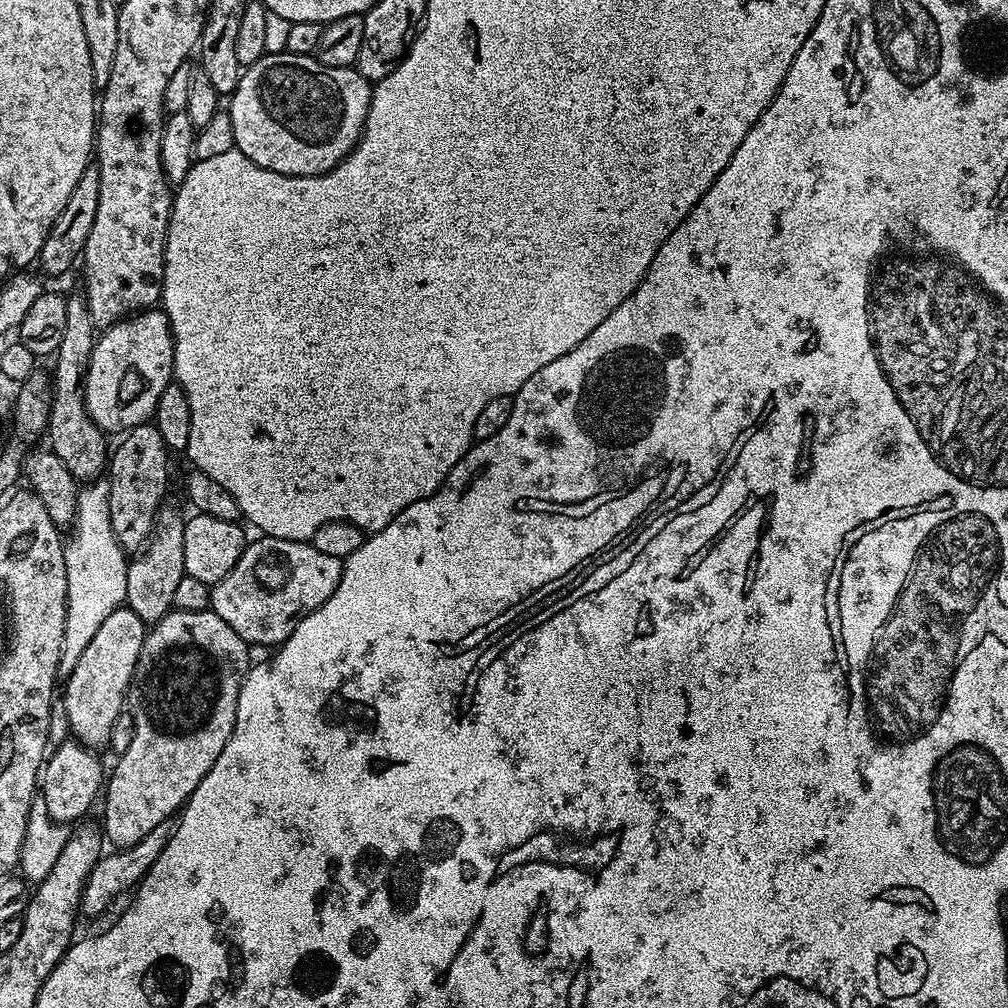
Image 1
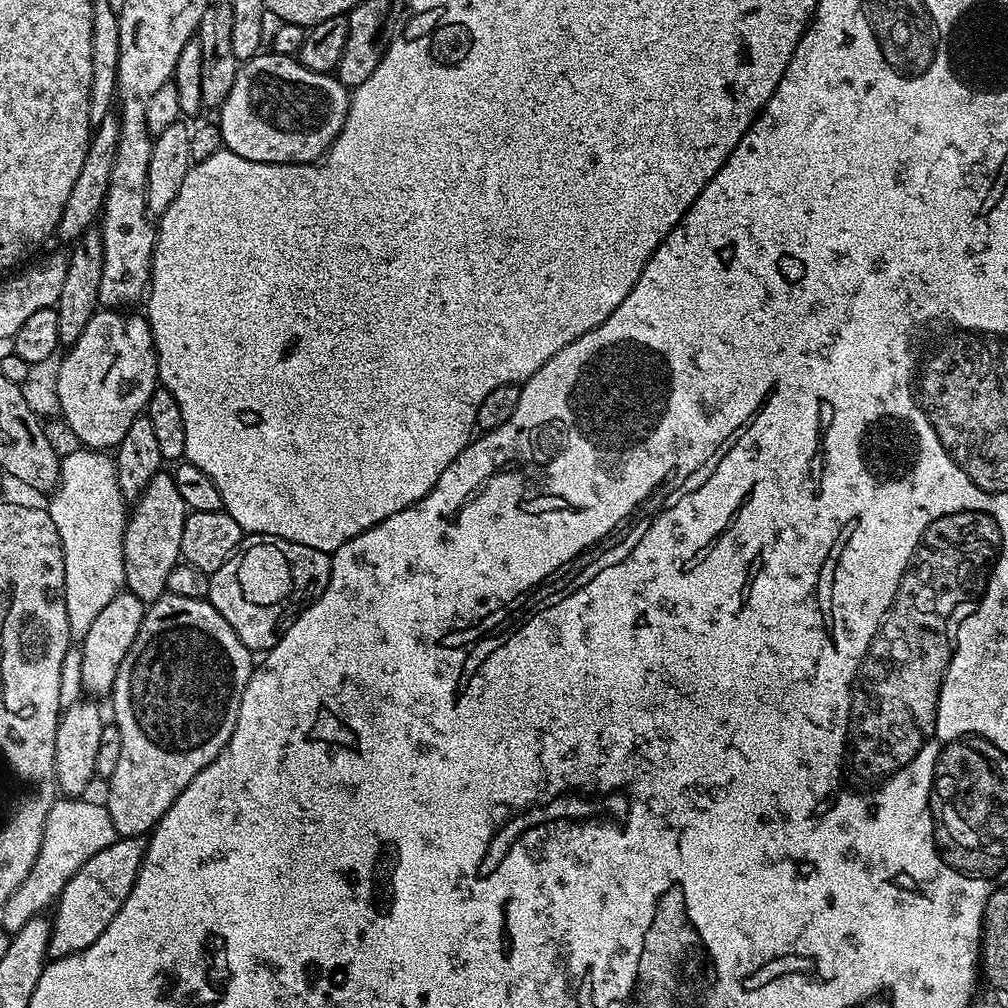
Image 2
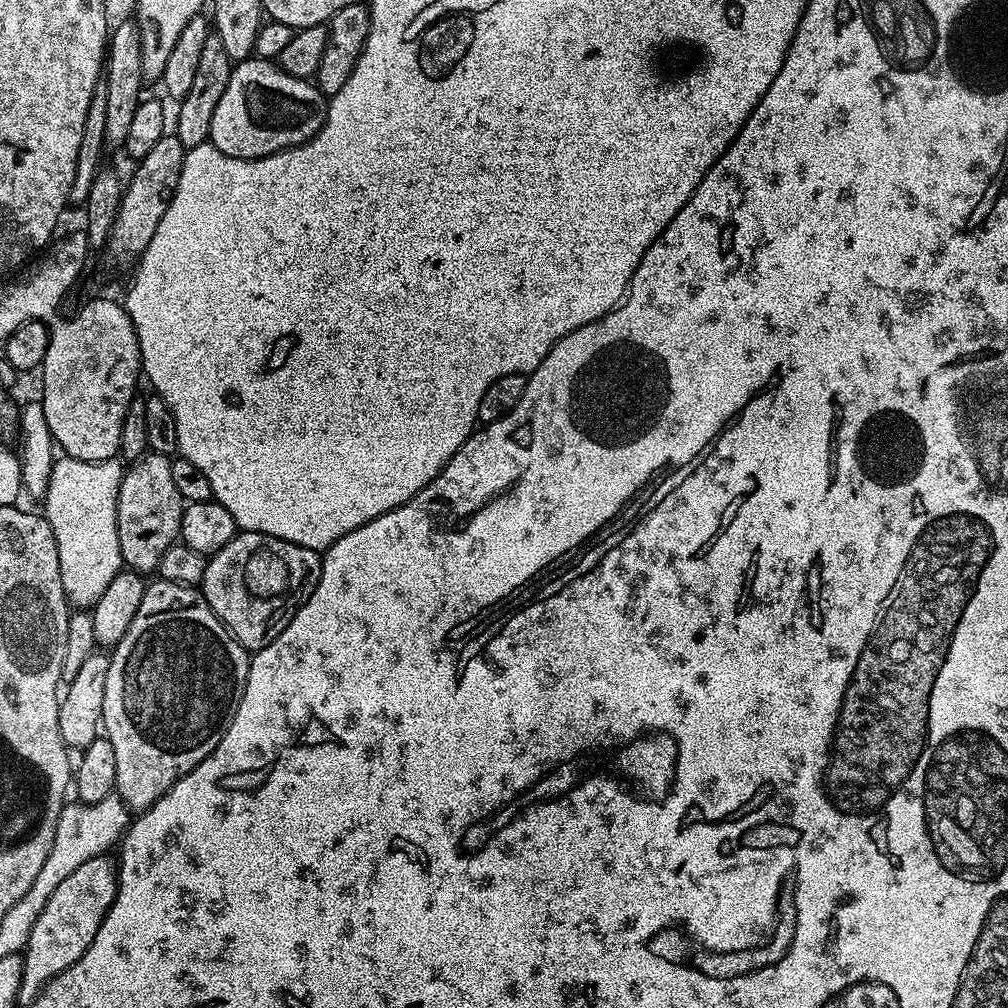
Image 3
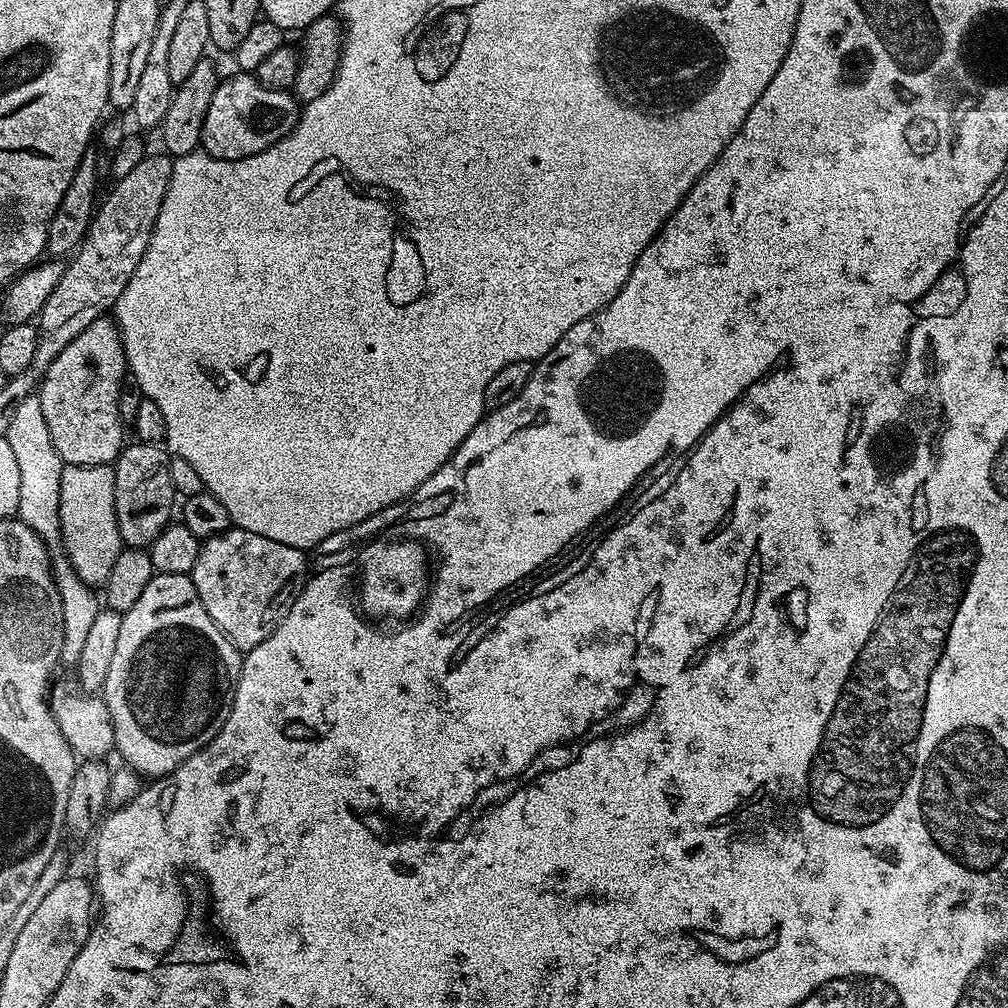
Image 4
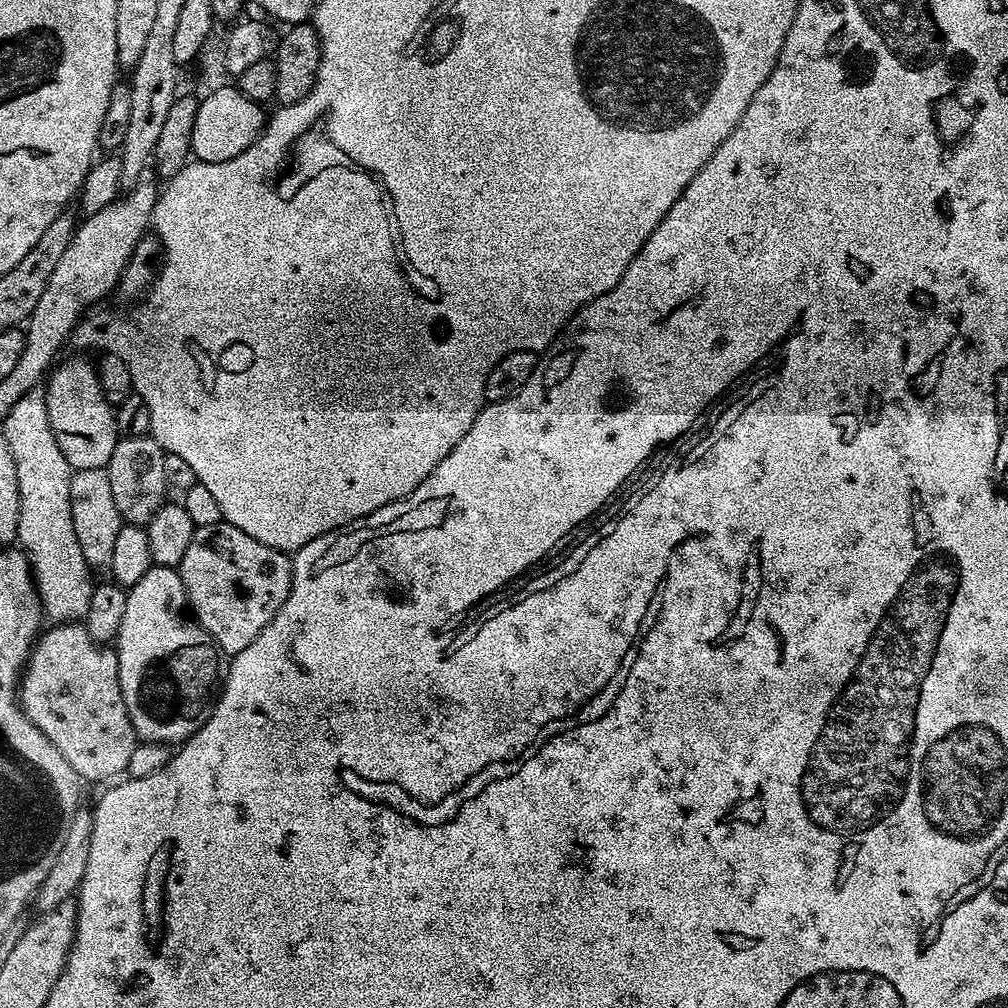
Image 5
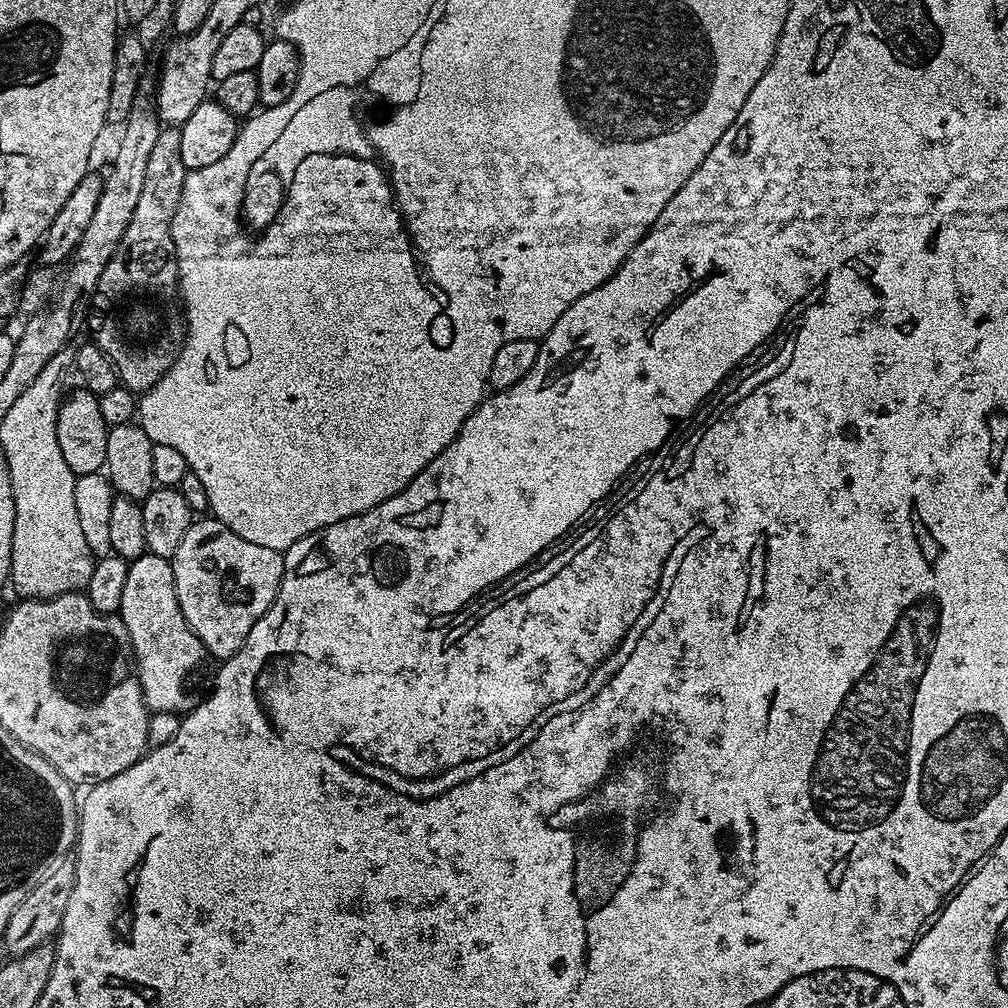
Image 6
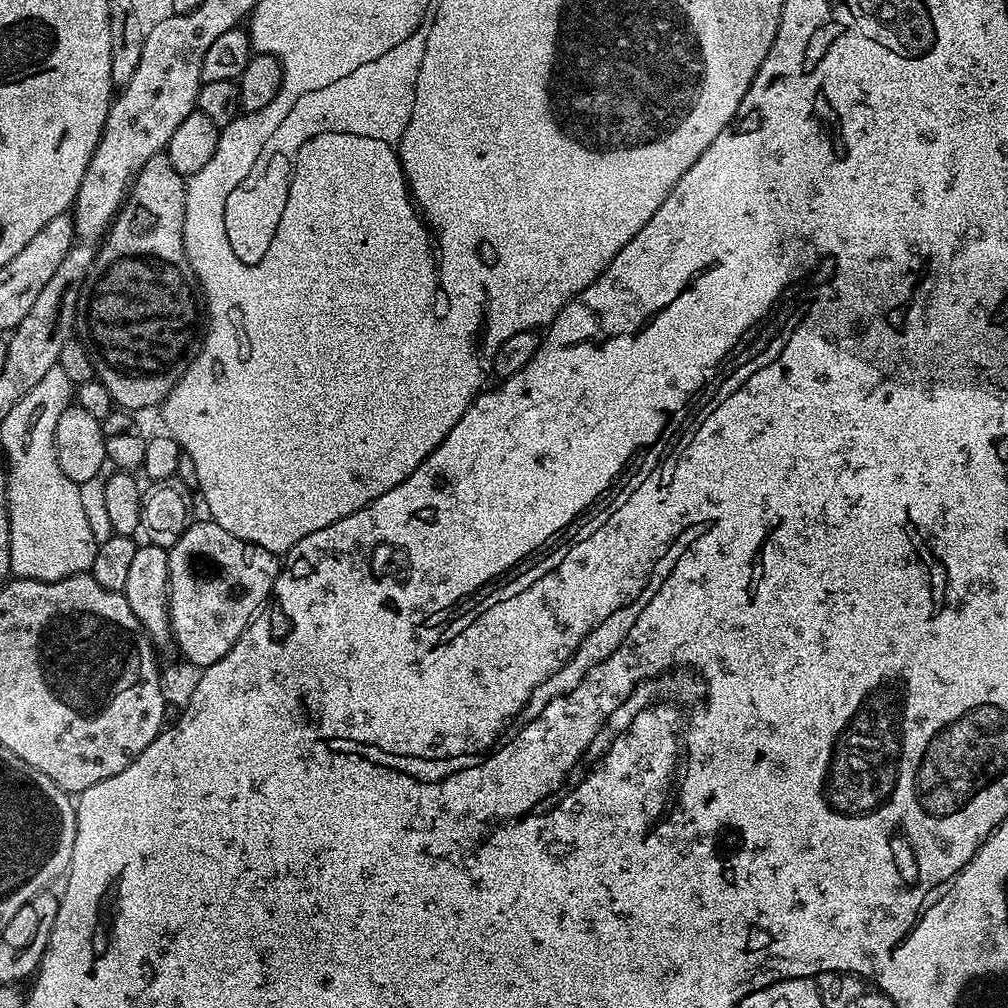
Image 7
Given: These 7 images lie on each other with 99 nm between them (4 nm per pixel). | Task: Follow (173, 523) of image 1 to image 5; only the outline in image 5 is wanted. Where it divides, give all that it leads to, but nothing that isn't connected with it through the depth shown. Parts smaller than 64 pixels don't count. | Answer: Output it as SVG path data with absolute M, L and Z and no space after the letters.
M151 435L146 436L124 436L117 439L114 446L114 454L110 454L110 462L107 466L107 474L110 478L110 494L114 494L114 506L118 506L120 511L120 519L124 524L147 525L148 519L154 515L165 503L166 489L166 470L162 470L162 462L164 461L164 449L158 446L158 442L153 440Z

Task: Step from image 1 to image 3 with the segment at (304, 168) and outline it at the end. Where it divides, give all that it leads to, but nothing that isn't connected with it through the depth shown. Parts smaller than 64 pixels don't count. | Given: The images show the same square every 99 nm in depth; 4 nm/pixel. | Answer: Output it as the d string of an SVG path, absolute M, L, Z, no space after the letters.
M249 58L239 61L233 67L230 74L230 82L226 86L226 94L222 94L217 108L214 110L214 118L210 118L210 134L208 140L217 148L222 150L222 154L230 154L234 158L242 158L243 160L257 160L263 156L269 156L275 152L280 152L284 148L295 148L298 144L305 144L314 134L318 134L318 130L324 127L324 119L328 116L328 100L323 92L316 87L312 80L303 80L302 78L294 78L288 72L280 69L279 63L270 60L261 60L259 58Z

